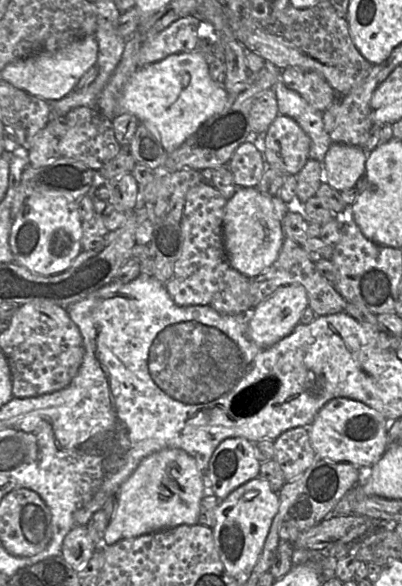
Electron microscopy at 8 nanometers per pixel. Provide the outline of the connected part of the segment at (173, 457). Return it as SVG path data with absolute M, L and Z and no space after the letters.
M165 448L146 456L117 491L117 509L105 530L102 545L110 546L123 539L136 538L183 524L198 524L200 502L206 493L210 492L205 474L199 471L195 459L184 450Z

